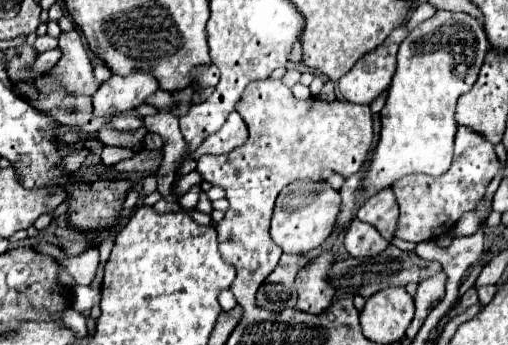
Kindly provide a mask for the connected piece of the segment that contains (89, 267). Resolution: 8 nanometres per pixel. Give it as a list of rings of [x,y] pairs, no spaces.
[[[41,242],[35,248],[43,254],[53,256],[59,264],[63,264],[67,268],[67,272],[73,276],[75,284],[89,286],[91,280],[95,278],[95,270],[97,270],[97,264],[99,264],[99,250],[97,248],[91,248],[83,254],[79,254],[79,256],[67,256],[61,248],[51,246],[47,242]]]

